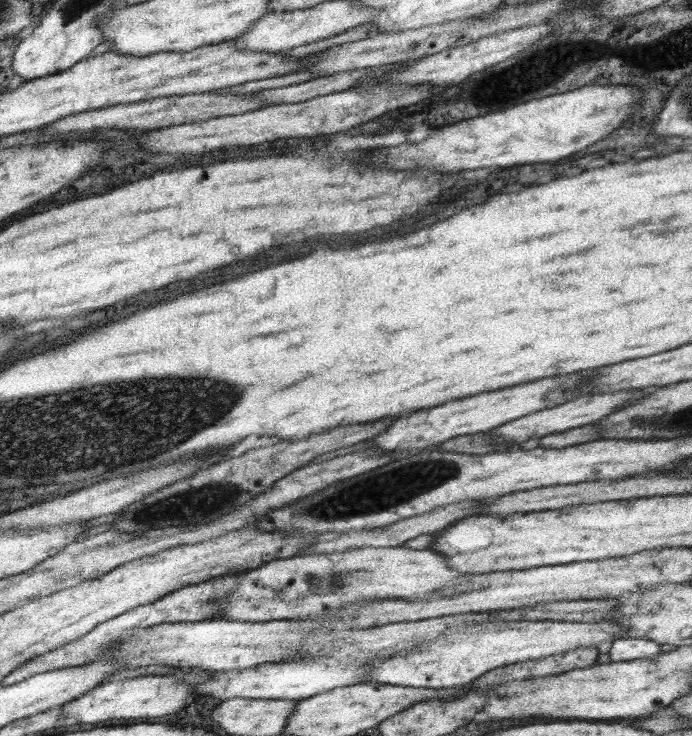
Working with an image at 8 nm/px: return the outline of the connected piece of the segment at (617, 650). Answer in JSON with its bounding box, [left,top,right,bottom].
[609,638,660,662]

